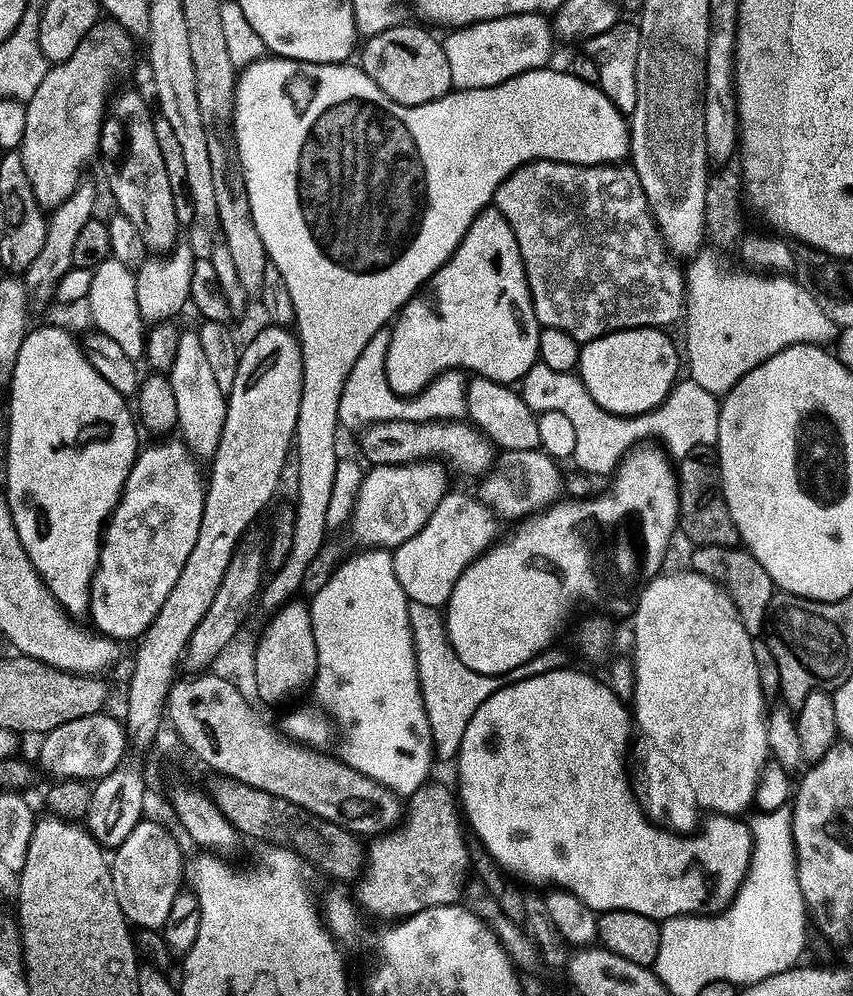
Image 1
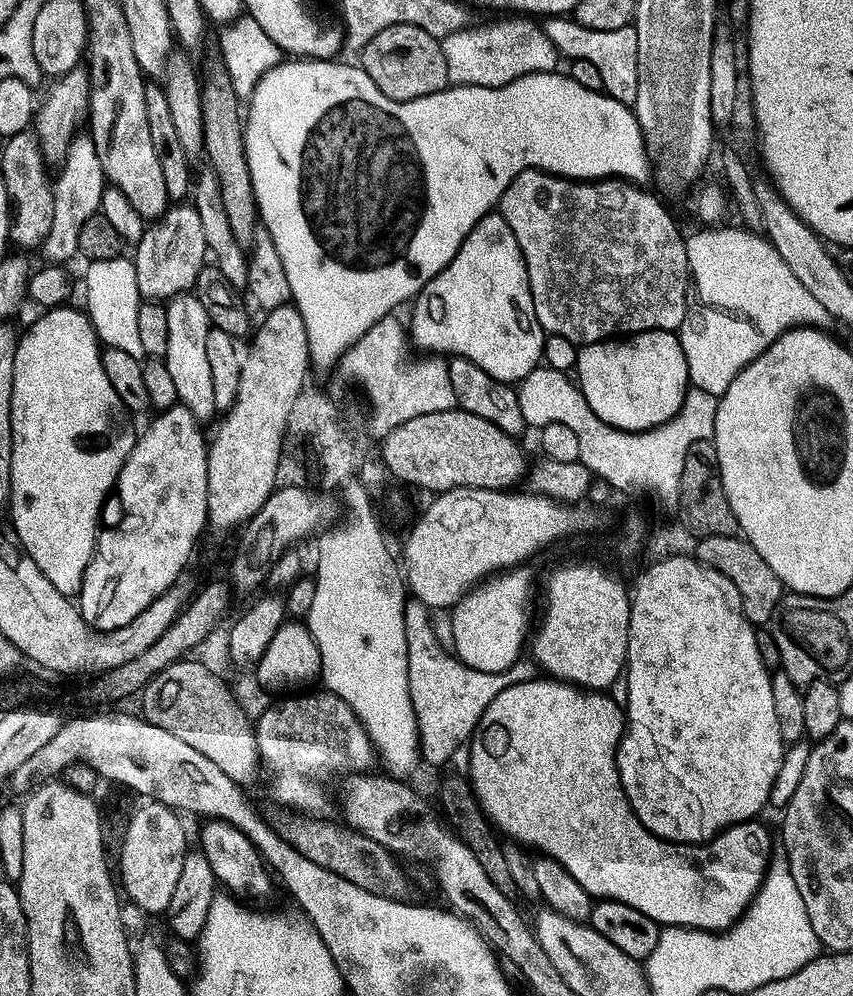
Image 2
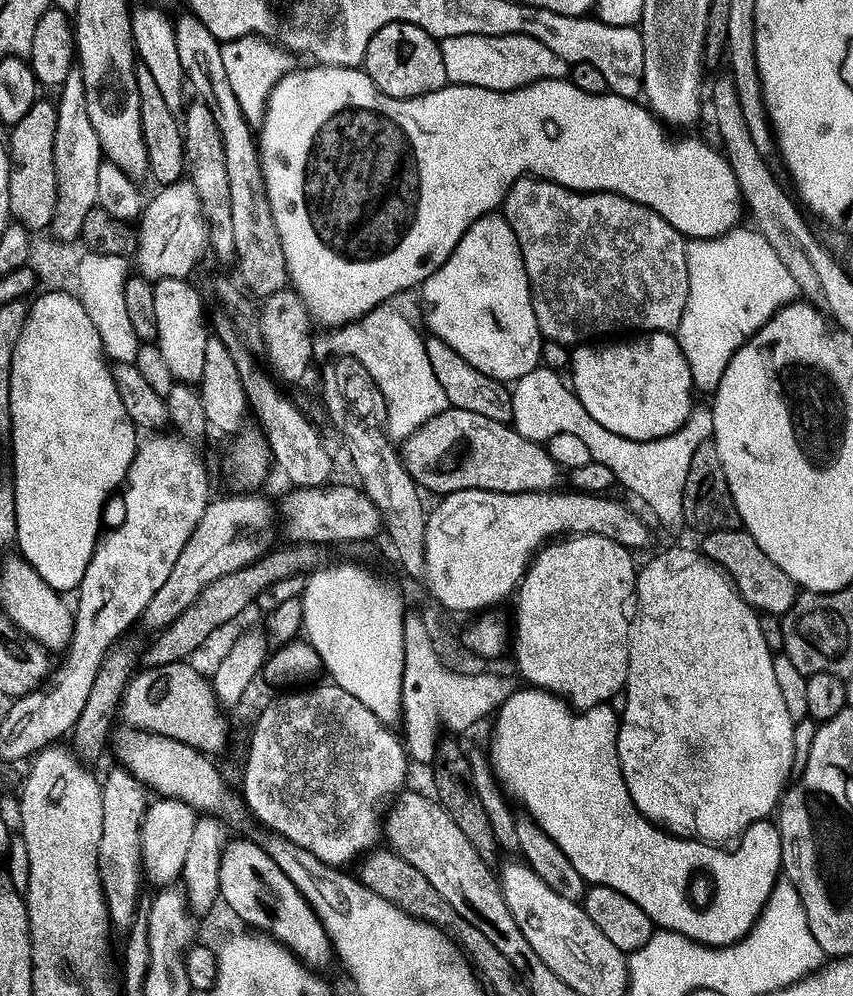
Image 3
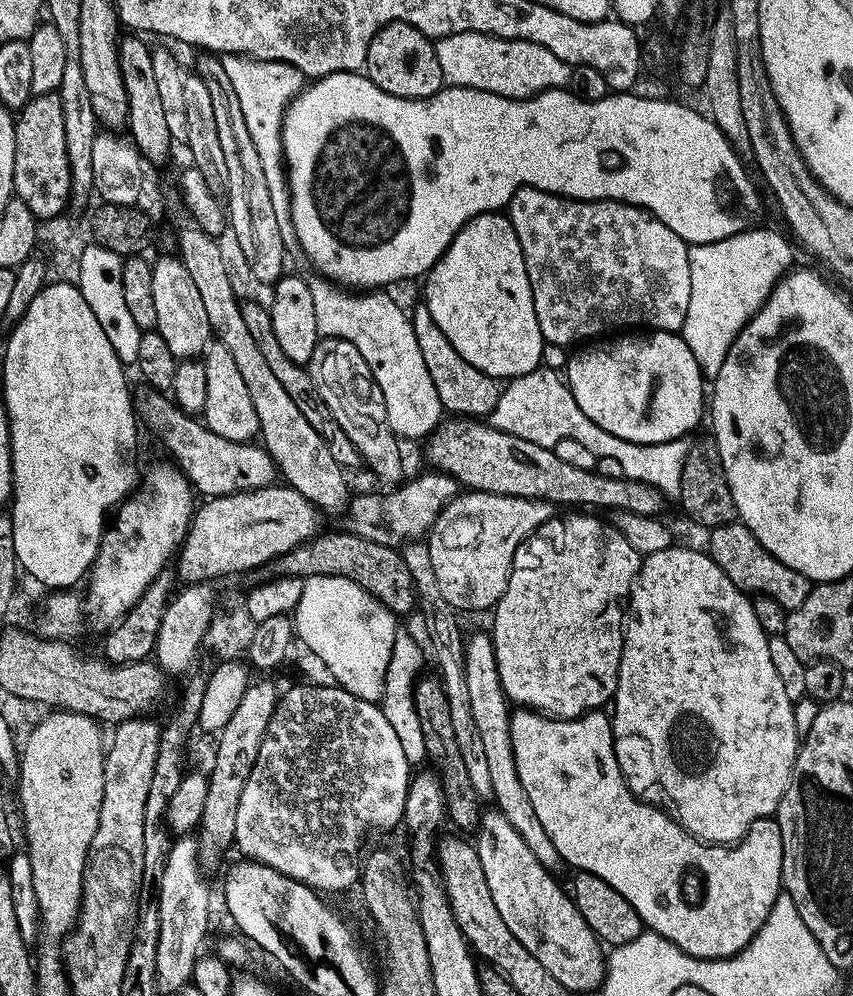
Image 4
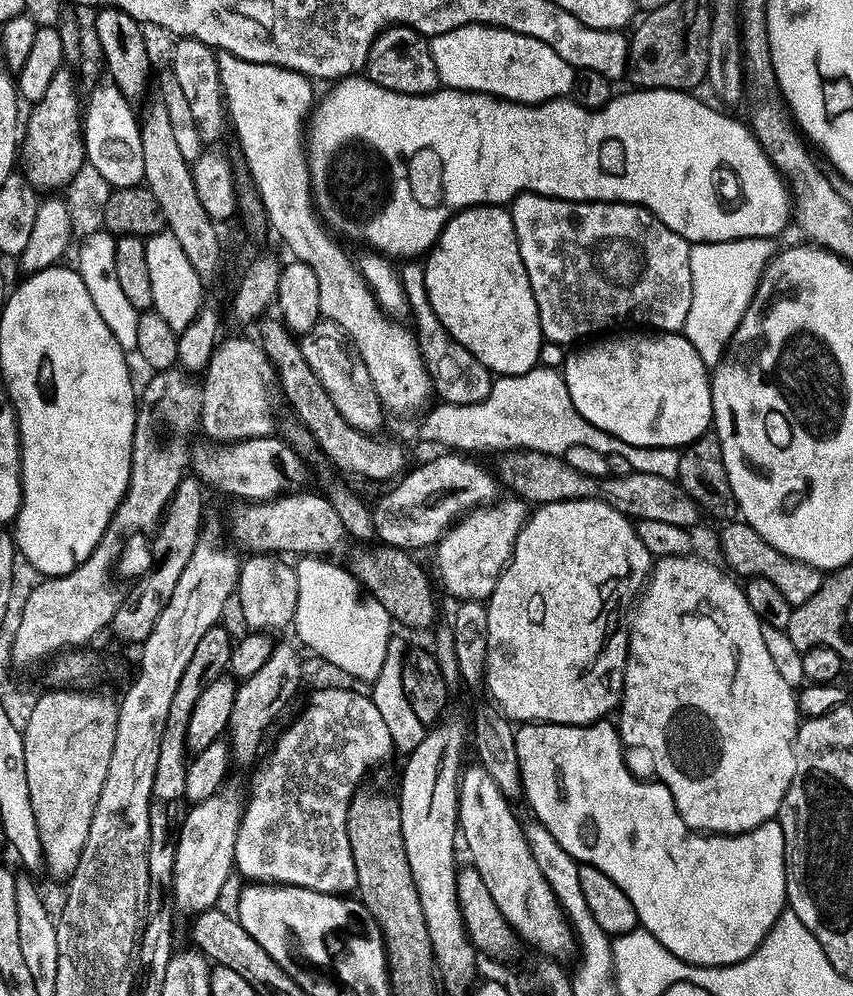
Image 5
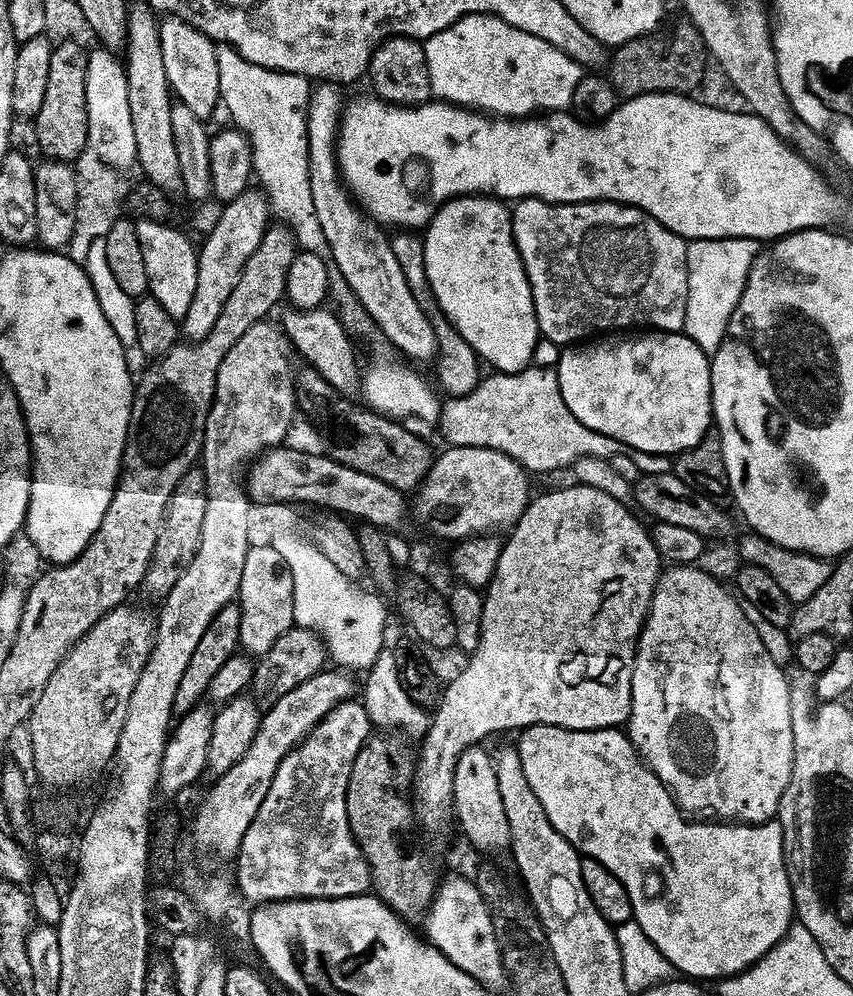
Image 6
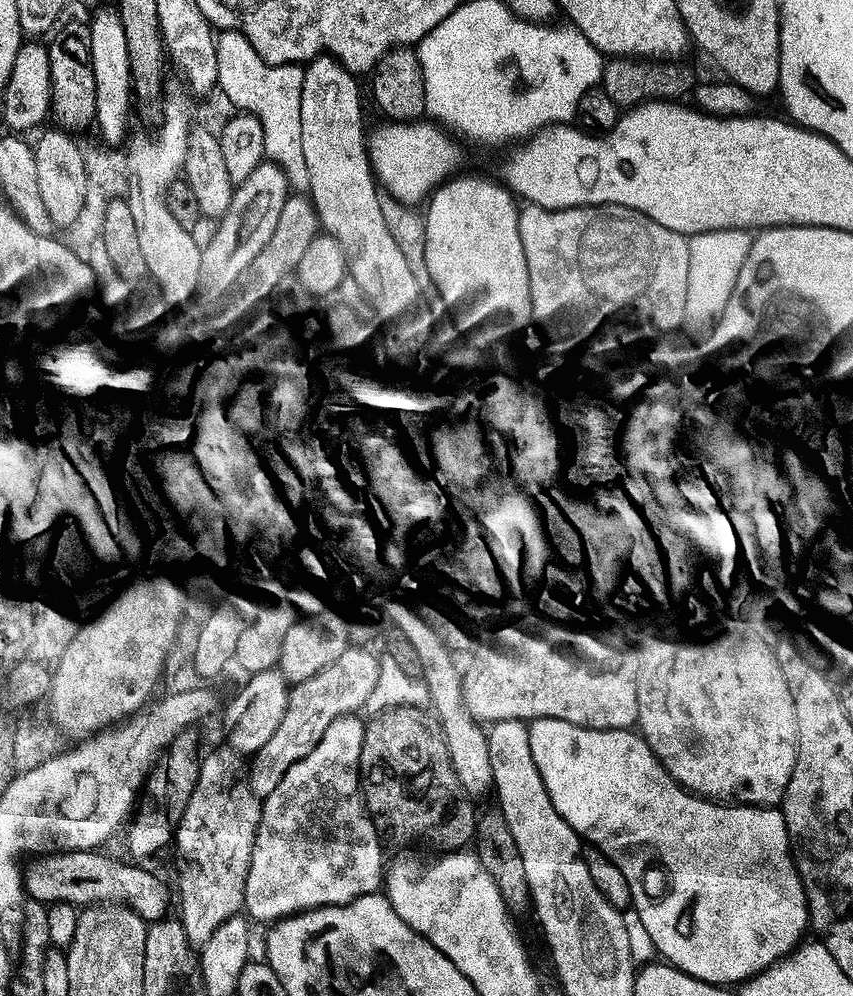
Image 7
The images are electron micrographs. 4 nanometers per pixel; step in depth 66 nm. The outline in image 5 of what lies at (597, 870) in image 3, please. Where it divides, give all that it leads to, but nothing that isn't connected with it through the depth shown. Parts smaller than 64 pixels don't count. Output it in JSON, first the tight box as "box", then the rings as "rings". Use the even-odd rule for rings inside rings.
{"box":[516,722,786,968],"rings":[[[524,722],[516,728],[516,749],[518,750],[518,762],[520,763],[520,783],[522,785],[523,799],[528,799],[532,807],[535,819],[541,826],[554,836],[554,841],[562,846],[566,854],[580,864],[598,866],[606,878],[618,882],[622,886],[622,894],[634,902],[634,910],[640,919],[639,927],[645,928],[670,954],[682,958],[688,964],[697,964],[707,968],[718,966],[730,966],[742,962],[766,938],[768,931],[774,926],[774,922],[780,917],[780,913],[786,908],[786,874],[784,873],[784,835],[779,819],[767,820],[762,826],[758,826],[749,832],[737,832],[735,836],[723,834],[705,834],[694,832],[682,822],[678,810],[674,806],[674,798],[665,784],[652,778],[635,776],[628,768],[624,760],[625,747],[620,742],[620,734],[615,723],[597,722],[595,724],[537,724]]]}

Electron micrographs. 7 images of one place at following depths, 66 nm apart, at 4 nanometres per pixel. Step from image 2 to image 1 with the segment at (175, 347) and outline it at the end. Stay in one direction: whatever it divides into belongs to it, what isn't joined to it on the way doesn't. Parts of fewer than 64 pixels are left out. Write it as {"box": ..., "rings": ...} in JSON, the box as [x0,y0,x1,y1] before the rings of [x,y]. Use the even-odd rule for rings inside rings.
{"box":[166,331,228,461],"rings":[[[181,331],[174,354],[174,366],[166,373],[170,386],[174,386],[174,399],[178,401],[178,434],[192,455],[201,461],[211,461],[222,438],[228,402],[226,393],[214,379],[214,373],[202,350],[199,331]]]}

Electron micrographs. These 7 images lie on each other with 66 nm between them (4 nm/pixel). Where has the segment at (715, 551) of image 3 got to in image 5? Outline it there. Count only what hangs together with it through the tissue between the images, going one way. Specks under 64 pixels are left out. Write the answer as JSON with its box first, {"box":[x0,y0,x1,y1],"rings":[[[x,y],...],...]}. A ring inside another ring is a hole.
{"box":[720,522,824,606],"rings":[[[728,522],[721,528],[724,529],[720,532],[720,552],[724,555],[723,563],[729,573],[740,578],[753,576],[770,582],[770,586],[778,586],[778,590],[786,594],[786,602],[790,602],[793,606],[810,602],[810,598],[818,594],[818,586],[822,586],[824,581],[821,569],[812,568],[774,550],[774,546],[770,546],[770,542],[766,542],[766,538],[762,538],[762,534],[758,534],[758,530],[754,530],[749,524]]]}

